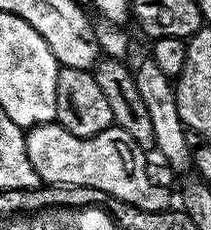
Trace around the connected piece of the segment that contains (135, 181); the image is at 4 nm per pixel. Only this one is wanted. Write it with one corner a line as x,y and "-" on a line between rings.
53,121
27,128
24,140
26,141
28,160
30,165
34,165
41,184
98,189
113,200
128,203
143,211
162,211
169,206
167,189
159,187
152,180
151,173
148,172
148,163
144,160
145,148
136,144
134,137
130,137
130,133
126,133
121,127
115,125
107,127
106,130
94,137
74,137
74,133
70,133
65,127
61,127
59,123

